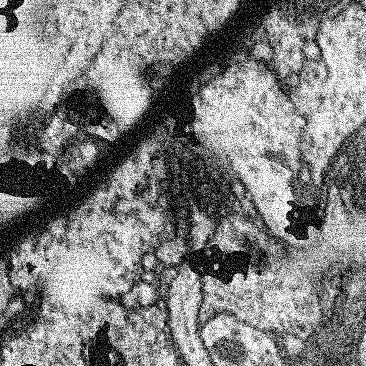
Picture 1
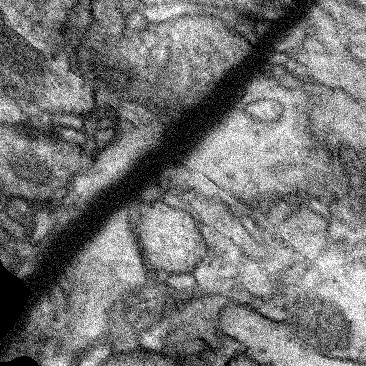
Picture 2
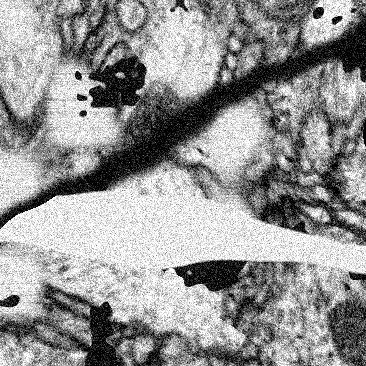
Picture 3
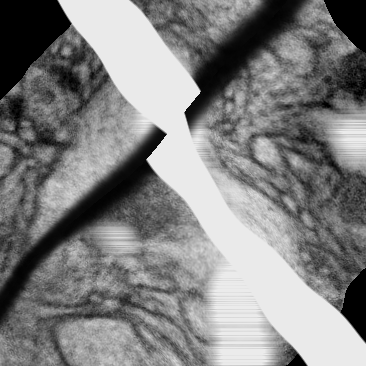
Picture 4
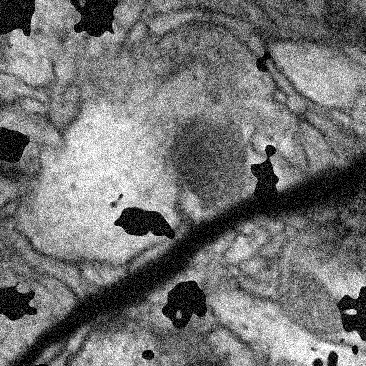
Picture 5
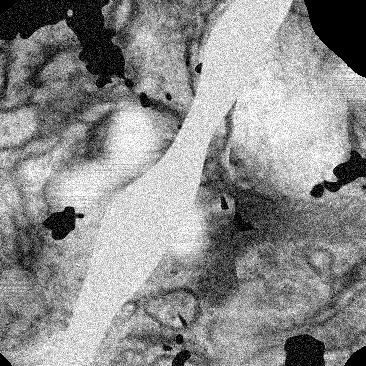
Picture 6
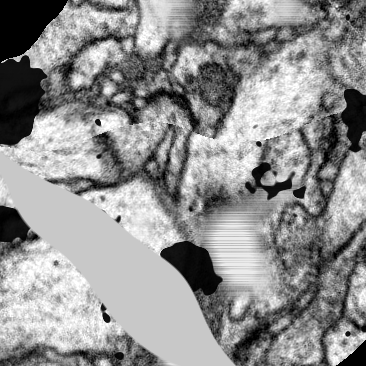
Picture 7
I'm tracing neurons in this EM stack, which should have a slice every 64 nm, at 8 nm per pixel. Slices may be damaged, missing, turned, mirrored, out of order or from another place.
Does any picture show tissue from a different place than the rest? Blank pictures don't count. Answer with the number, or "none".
1

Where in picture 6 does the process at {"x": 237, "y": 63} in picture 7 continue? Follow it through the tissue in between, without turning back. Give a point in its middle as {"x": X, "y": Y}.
{"x": 35, "y": 208}

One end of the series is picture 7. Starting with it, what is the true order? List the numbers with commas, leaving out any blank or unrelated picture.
7, 6, 2, 5, 4, 3

